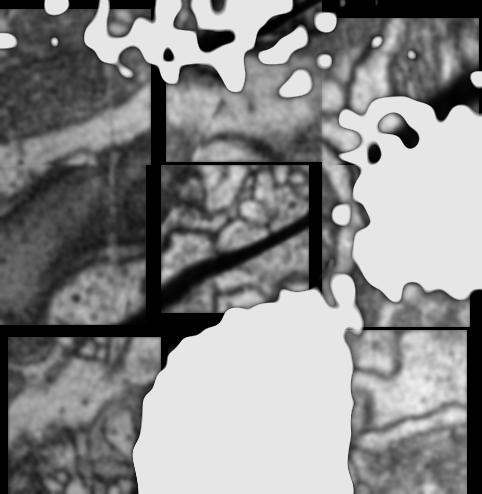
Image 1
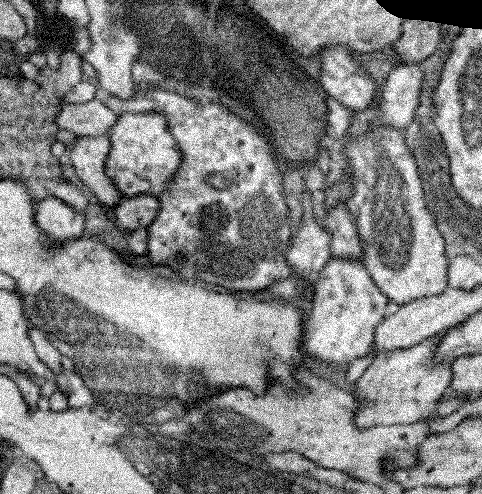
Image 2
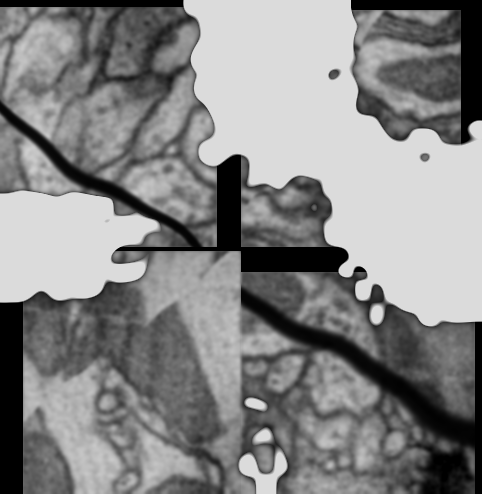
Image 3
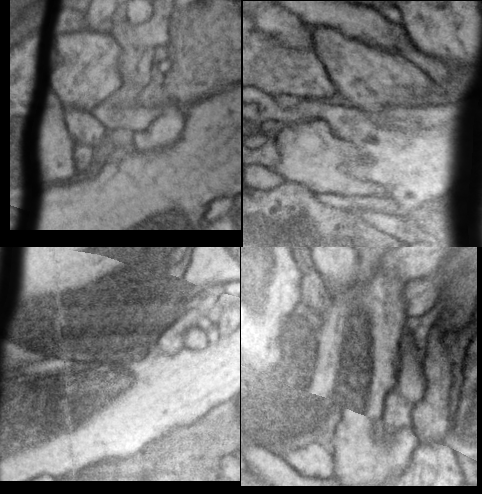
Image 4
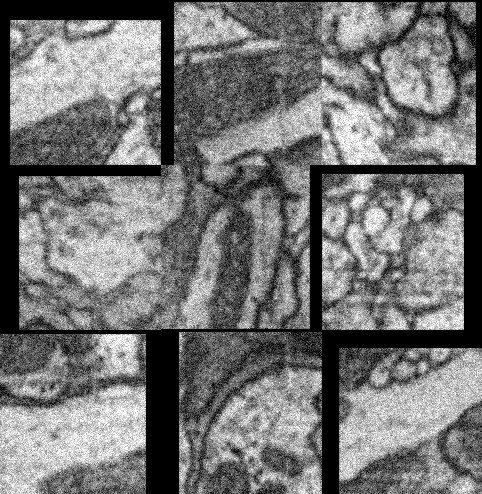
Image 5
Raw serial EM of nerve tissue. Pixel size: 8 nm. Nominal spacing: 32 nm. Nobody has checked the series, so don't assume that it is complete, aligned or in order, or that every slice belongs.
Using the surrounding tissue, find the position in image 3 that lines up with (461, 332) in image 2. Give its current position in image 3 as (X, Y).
(159, 80)

